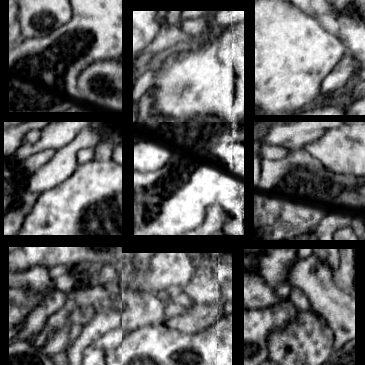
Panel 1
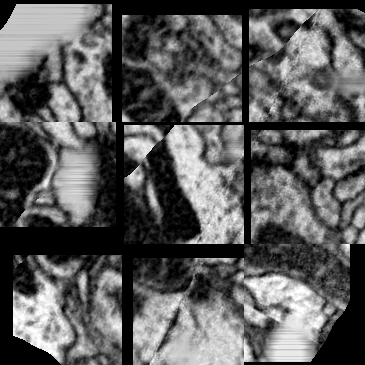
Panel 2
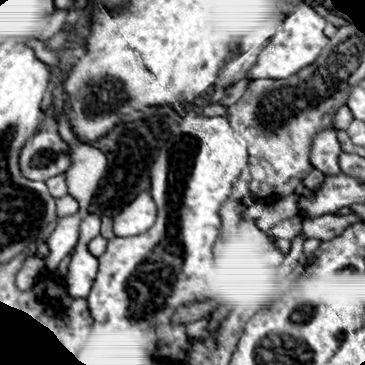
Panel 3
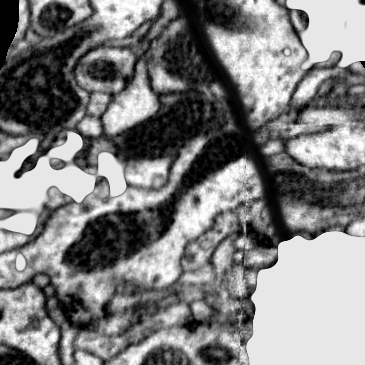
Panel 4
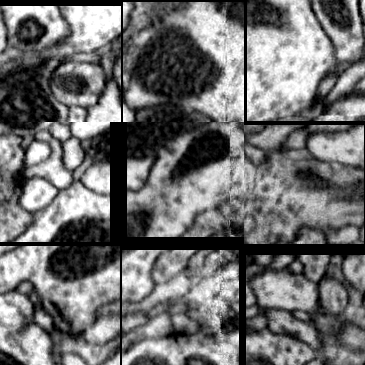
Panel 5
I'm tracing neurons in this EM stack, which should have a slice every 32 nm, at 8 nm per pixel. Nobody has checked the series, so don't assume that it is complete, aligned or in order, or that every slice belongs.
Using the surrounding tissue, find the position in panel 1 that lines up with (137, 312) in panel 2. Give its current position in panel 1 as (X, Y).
(196, 89)

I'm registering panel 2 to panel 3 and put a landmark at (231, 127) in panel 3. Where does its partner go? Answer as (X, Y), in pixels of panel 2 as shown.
(232, 239)

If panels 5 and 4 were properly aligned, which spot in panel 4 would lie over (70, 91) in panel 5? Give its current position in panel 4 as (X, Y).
(92, 78)

